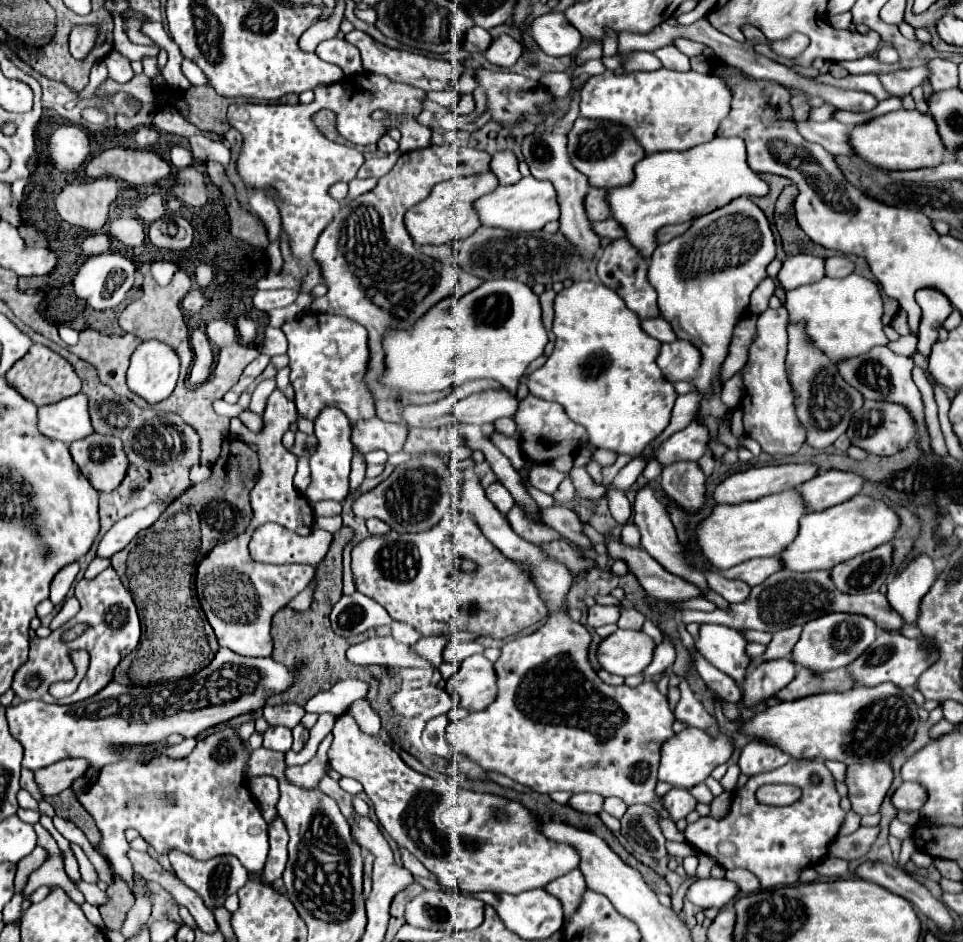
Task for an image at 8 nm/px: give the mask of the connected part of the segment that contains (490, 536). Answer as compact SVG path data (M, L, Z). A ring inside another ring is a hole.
M476 485L474 495L460 495L458 509L466 511L488 541L508 559L526 567L526 573L534 581L540 597L548 605L548 621L532 635L516 637L514 641L502 647L500 659L494 663L498 675L498 697L492 705L478 713L470 713L458 723L448 725L448 741L454 749L466 753L466 757L478 763L484 771L494 771L514 779L530 787L536 793L554 793L554 791L570 791L570 793L598 793L602 797L620 797L626 805L634 803L654 803L656 795L656 773L660 761L660 747L666 739L674 735L672 723L674 713L668 707L666 697L658 691L654 681L644 681L636 689L622 685L612 687L602 683L588 661L588 649L592 643L592 635L588 629L568 617L566 595L570 591L570 571L556 559L550 559L538 545L532 545L518 537L508 519L498 513L498 509L484 499L484 491L480 493L480 485Z

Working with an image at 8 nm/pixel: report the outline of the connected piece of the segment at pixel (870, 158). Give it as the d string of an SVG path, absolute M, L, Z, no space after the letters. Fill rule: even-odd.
M892 111L888 115L882 115L878 119L872 119L866 125L858 125L850 133L852 149L856 151L856 157L864 163L870 163L874 167L890 169L890 171L902 171L902 169L922 169L922 167L936 167L942 163L946 147L940 141L936 123L932 121L930 113L920 111Z

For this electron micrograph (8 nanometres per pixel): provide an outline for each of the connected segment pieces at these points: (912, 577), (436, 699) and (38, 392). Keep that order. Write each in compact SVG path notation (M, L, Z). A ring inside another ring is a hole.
M920 555L888 585L888 603L892 603L892 609L904 617L904 625L900 629L904 637L918 639L922 635L920 629L916 629L916 617L920 613L920 601L932 587L934 579L936 569L932 559L928 555Z
M418 687L418 689L402 689L392 695L390 703L396 713L404 717L422 715L426 721L430 717L438 717L450 713L454 709L454 701L446 701L446 689L440 687ZM426 709L438 711L438 715L426 715Z
M32 345L30 351L20 361L16 361L14 367L6 373L6 379L26 399L30 399L32 403L36 403L38 407L44 407L44 405L50 405L50 403L58 403L60 399L72 397L82 387L82 381L76 375L74 367L64 357L60 357L58 353L54 353L52 349L48 349L46 345Z

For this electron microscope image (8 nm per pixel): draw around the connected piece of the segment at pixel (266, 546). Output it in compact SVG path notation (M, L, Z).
M266 523L260 529L256 529L250 541L250 553L256 561L262 563L296 561L318 567L330 543L332 543L332 535L328 531L314 529L308 537L300 537L284 529L282 525Z

